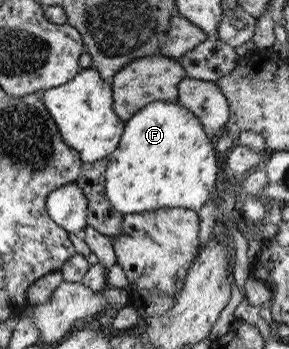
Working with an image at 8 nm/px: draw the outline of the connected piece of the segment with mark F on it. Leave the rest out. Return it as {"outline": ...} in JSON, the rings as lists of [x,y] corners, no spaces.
{"outline":[[[154,101],[145,104],[126,122],[116,148],[107,156],[104,172],[105,195],[115,211],[123,215],[150,212],[162,208],[197,211],[209,199],[220,165],[216,164],[214,140],[208,138],[202,124],[178,102]]]}

